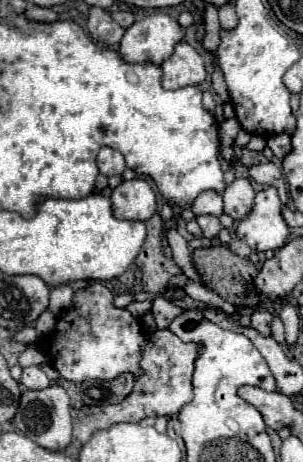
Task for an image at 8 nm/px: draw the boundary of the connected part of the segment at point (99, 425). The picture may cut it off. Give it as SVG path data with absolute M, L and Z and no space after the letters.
M168 329L156 331L150 335L146 349L142 351L140 369L142 375L136 379L132 393L116 405L98 405L98 407L82 407L72 411L72 423L74 423L74 437L80 443L86 443L96 429L106 429L120 421L132 421L138 423L144 417L158 417L158 415L174 415L178 413L188 401L192 401L192 371L194 371L194 359L196 359L198 347L194 343L182 343L176 335L172 335Z

